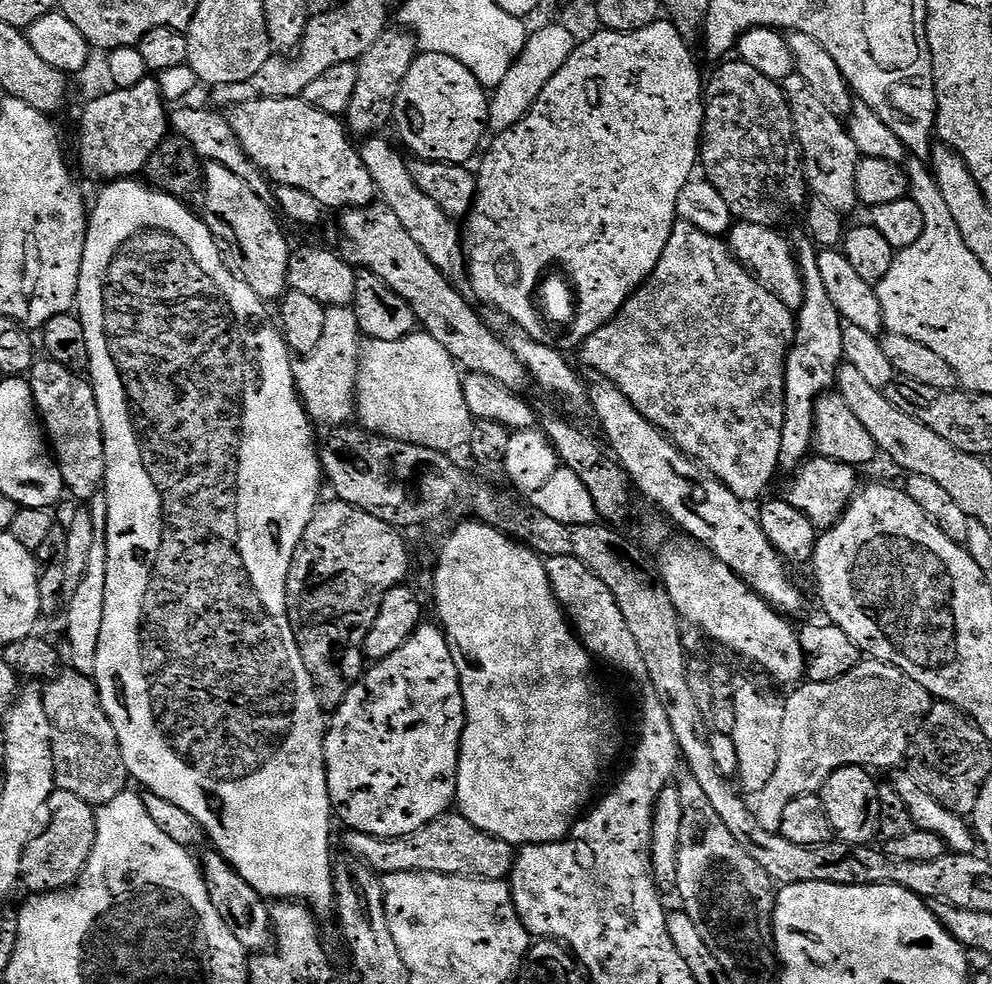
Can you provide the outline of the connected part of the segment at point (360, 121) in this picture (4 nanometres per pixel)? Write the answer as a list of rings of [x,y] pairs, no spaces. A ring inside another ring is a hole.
[[[389,30],[362,54],[355,65],[358,70],[358,82],[354,85],[354,95],[351,96],[349,109],[346,113],[347,123],[352,123],[351,131],[364,132],[372,123],[388,124],[393,123],[392,115],[398,98],[398,90],[402,86],[402,78],[410,74],[410,66],[416,61],[418,45],[416,37],[407,30]]]

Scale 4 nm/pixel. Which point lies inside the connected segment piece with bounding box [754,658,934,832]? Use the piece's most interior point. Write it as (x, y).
(864, 719)

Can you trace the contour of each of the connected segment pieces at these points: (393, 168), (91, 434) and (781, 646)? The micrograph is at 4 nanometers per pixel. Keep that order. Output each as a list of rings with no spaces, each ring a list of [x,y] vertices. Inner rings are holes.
[[[376,136],[373,140],[368,140],[363,145],[359,145],[358,151],[366,170],[370,170],[370,178],[374,178],[374,186],[379,199],[406,226],[406,231],[418,246],[422,246],[422,254],[434,262],[434,266],[445,276],[455,277],[455,272],[462,268],[462,232],[457,221],[453,217],[447,216],[424,191],[418,190],[414,183],[414,178],[408,170],[409,161],[400,157],[401,149],[395,143]]]
[[[47,358],[37,359],[32,365],[26,379],[34,394],[36,410],[40,413],[40,423],[44,425],[44,434],[51,447],[56,465],[60,468],[62,482],[70,497],[77,496],[84,502],[90,502],[95,496],[101,495],[106,474],[106,446],[102,434],[102,414],[98,414],[98,398],[94,394],[91,383],[81,373],[66,370],[62,362],[54,362]]]
[[[676,534],[672,541],[661,546],[660,557],[655,557],[654,564],[681,621],[688,623],[689,620],[710,639],[753,660],[780,684],[796,686],[805,679],[797,629],[792,629],[781,613],[743,584],[713,552],[683,534]]]

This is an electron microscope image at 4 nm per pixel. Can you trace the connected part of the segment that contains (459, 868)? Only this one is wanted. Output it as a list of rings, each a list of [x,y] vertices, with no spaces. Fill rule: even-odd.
[[[458,810],[443,812],[434,822],[414,830],[414,834],[402,834],[398,838],[380,840],[377,836],[345,831],[343,851],[358,858],[381,877],[403,872],[429,872],[451,876],[471,876],[474,880],[509,879],[512,863],[516,860],[517,849],[502,842],[474,826]]]

